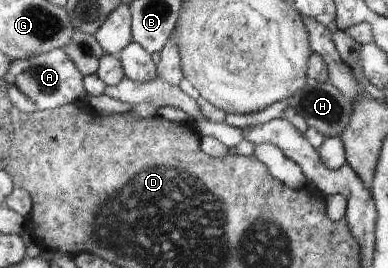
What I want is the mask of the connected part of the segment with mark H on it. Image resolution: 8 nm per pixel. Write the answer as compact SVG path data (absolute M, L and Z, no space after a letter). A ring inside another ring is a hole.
M307 77L306 86L287 101L288 107L295 108L296 114L325 138L340 137L350 122L351 100L329 82L320 84Z

